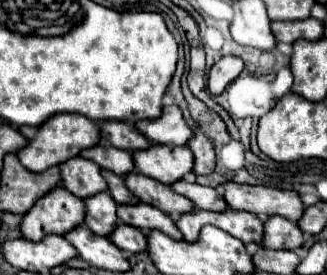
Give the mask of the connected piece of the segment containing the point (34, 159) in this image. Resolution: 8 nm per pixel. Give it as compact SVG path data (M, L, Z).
M53 115L47 119L47 123L37 127L35 137L23 149L19 149L17 157L29 171L45 171L51 165L59 165L69 157L79 155L83 147L93 147L95 143L99 143L99 127L95 121L83 115Z

